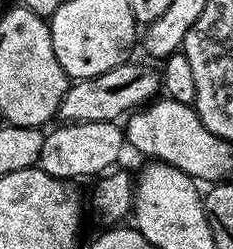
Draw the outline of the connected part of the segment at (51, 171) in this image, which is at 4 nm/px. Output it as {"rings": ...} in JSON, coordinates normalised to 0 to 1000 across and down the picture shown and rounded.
{"rings":[[[296,490],[240,510],[240,522],[206,518],[189,534],[176,627],[159,655],[163,679],[232,715],[403,719],[472,687],[498,663],[489,651],[524,627],[528,602],[536,606],[536,522],[511,490]]]}

